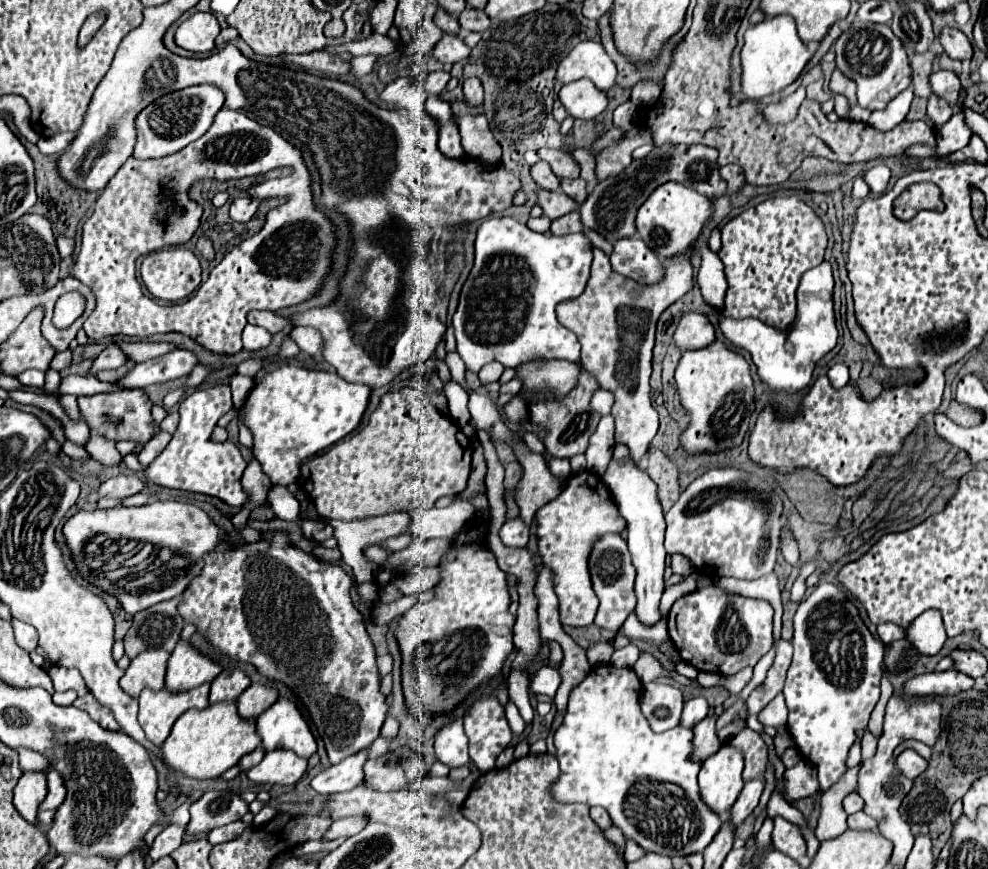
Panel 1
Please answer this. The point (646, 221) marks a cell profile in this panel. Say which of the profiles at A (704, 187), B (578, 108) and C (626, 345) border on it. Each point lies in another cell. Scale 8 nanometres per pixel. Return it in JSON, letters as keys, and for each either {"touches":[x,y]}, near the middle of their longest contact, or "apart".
{"A":{"touches":[661,185]},"B":"apart","C":{"touches":[681,251]}}

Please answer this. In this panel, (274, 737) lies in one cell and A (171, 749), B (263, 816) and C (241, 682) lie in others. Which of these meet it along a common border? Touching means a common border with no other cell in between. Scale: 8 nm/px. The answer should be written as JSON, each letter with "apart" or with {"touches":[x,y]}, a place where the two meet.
{"A":{"touches":[257,732]},"B":"apart","C":"apart"}

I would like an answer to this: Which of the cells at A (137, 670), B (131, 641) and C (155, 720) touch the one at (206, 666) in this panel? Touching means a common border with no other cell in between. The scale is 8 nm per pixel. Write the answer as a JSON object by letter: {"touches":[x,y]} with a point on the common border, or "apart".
{"A":{"touches":[165,670]},"B":{"touches":[175,646]},"C":{"touches":[185,690]}}

